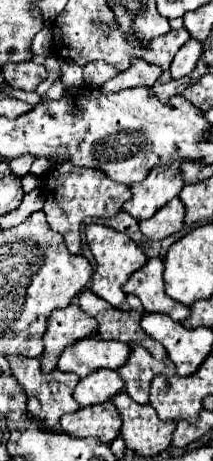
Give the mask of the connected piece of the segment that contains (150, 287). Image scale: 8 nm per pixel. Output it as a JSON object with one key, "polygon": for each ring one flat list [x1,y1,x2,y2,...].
{"polygon":[[149,259,147,265,129,277,129,281,123,285,123,291,137,295,147,313,165,313,175,321,183,321,189,315,189,307,165,295,161,259]]}

